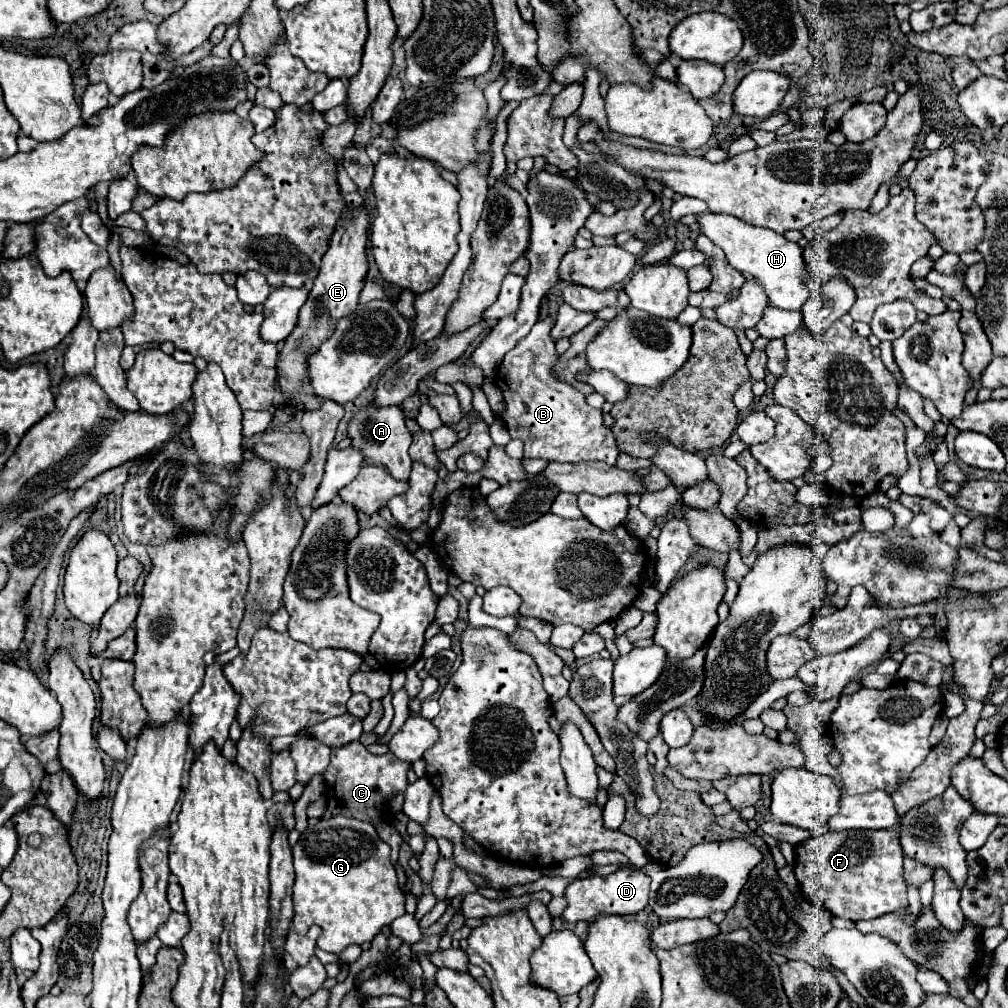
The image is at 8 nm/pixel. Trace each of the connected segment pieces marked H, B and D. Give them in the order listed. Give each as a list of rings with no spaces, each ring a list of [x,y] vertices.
[[[700,213],[698,223],[702,227],[702,233],[726,253],[726,259],[734,269],[738,269],[740,273],[750,273],[762,283],[772,305],[790,311],[802,309],[802,303],[810,297],[808,283],[812,279],[808,275],[808,267],[804,263],[798,243],[790,243],[788,239],[784,239],[784,235],[776,231],[748,225],[732,215]]]
[[[552,317],[536,321],[532,331],[504,355],[496,385],[504,395],[504,411],[494,413],[504,419],[512,439],[524,441],[524,459],[546,459],[560,463],[580,463],[600,459],[614,465],[618,459],[612,429],[604,425],[602,411],[588,407],[584,395],[554,373],[558,353],[550,337],[556,321]]]
[[[620,867],[618,871],[606,875],[606,877],[586,877],[586,879],[574,879],[566,891],[566,909],[562,917],[568,923],[576,921],[590,921],[598,913],[616,913],[616,915],[634,915],[642,911],[648,905],[648,891],[650,891],[648,875],[644,875],[636,867]]]

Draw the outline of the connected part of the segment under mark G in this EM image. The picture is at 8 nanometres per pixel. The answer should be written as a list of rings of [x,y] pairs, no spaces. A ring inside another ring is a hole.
[[[336,815],[336,817],[330,817],[326,821],[318,821],[316,825],[308,827],[306,831],[300,833],[300,839],[298,843],[294,845],[292,849],[294,853],[294,871],[296,871],[296,883],[294,883],[294,919],[292,919],[292,929],[294,931],[300,931],[300,935],[304,931],[308,931],[308,927],[312,925],[320,925],[322,927],[322,935],[318,939],[318,947],[324,949],[324,951],[330,951],[330,953],[340,953],[344,951],[348,945],[352,943],[366,943],[366,941],[372,941],[374,935],[378,935],[378,931],[384,927],[384,925],[390,925],[396,917],[404,915],[406,909],[404,909],[404,895],[400,891],[400,885],[398,885],[398,877],[396,877],[396,869],[392,867],[390,863],[390,847],[388,843],[384,843],[376,829],[370,825],[370,823],[364,823],[364,821],[358,821],[358,819],[350,819],[350,817],[342,817],[342,815]]]

